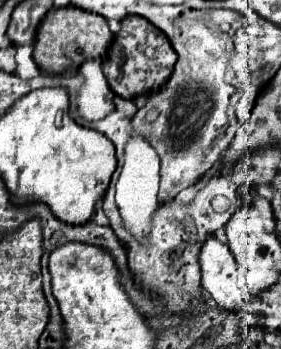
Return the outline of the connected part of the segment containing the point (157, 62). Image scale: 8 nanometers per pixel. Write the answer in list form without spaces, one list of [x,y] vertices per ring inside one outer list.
[[[130,16],[128,20],[122,20],[120,36],[114,38],[110,52],[106,60],[102,62],[102,70],[106,74],[106,80],[110,88],[122,96],[122,98],[138,98],[148,92],[154,92],[156,88],[164,86],[164,80],[172,76],[172,68],[176,64],[176,52],[170,46],[166,34],[152,26],[144,18]]]

